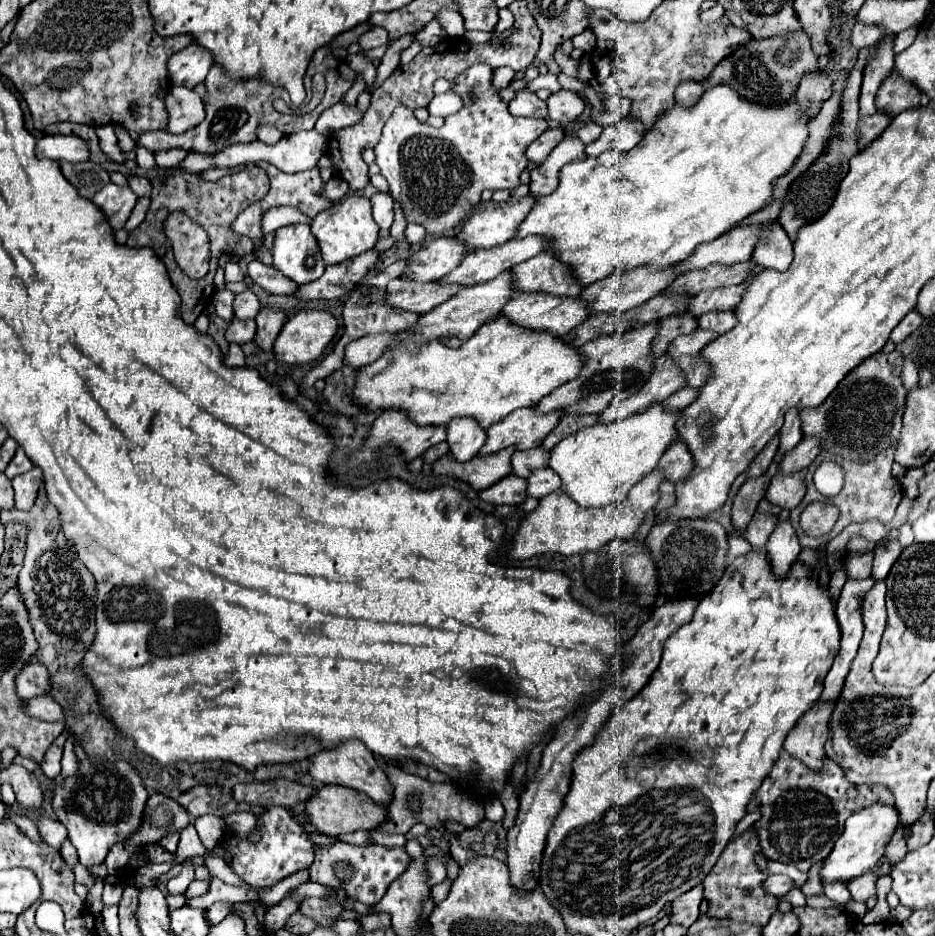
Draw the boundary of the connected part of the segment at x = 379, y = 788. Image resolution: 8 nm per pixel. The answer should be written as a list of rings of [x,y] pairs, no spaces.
[[[348,739],[348,743],[340,743],[340,747],[332,747],[332,751],[320,751],[320,755],[314,755],[308,765],[308,775],[318,785],[346,785],[360,793],[366,793],[376,803],[390,803],[394,787],[390,785],[388,777],[384,775],[382,767],[374,759],[372,751],[368,751],[362,743],[356,743],[356,739]]]

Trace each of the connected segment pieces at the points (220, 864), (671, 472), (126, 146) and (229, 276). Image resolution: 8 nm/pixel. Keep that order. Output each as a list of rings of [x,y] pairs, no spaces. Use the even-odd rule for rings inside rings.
[[[206,851],[206,855],[204,855],[204,865],[206,865],[208,871],[210,871],[212,875],[216,875],[218,879],[222,879],[222,881],[226,881],[226,883],[230,883],[230,885],[248,887],[248,885],[224,863],[224,859],[222,859],[220,855],[216,855],[214,851]]]
[[[680,439],[670,443],[670,447],[664,451],[662,459],[658,461],[658,469],[662,469],[666,479],[672,483],[678,483],[680,479],[684,479],[686,473],[692,471],[692,467],[694,467],[692,455]]]
[[[113,126],[114,132],[117,136],[118,145],[124,151],[133,150],[136,146],[135,141],[127,134],[127,130],[124,127]]]
[[[228,261],[226,263],[226,267],[224,267],[224,271],[226,271],[226,281],[242,281],[244,279],[244,273],[240,271],[240,267],[238,267],[238,261]]]

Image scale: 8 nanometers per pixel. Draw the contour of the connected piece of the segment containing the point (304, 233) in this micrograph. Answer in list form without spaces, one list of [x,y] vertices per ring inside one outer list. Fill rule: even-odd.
[[[288,225],[276,231],[274,267],[298,285],[312,283],[324,273],[326,265],[318,243],[310,233],[310,225]],[[308,257],[312,257],[312,263],[306,263]]]

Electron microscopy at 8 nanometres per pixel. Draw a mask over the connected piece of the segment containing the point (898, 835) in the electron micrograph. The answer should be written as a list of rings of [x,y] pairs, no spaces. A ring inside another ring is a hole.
[[[898,827],[898,831],[894,833],[892,841],[886,847],[886,857],[890,859],[890,863],[898,863],[906,853],[908,853],[908,847],[906,847],[906,841],[902,837],[902,827]]]

